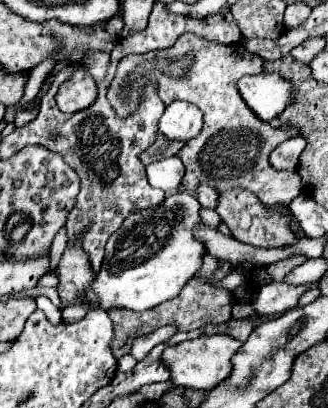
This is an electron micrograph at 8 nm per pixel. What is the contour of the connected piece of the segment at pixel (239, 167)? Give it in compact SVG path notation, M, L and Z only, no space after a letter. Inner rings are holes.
M183 34L171 48L165 50L139 54L134 57L123 58L117 67L116 75L107 92L107 100L113 106L117 118L127 118L133 112L137 112L137 104L141 100L143 86L151 80L157 82L157 94L163 100L163 104L171 104L175 100L193 102L205 116L203 130L197 138L189 140L177 156L183 160L187 172L183 176L183 186L195 194L199 184L209 184L217 192L243 188L253 192L263 204L289 204L295 196L301 194L301 178L297 178L297 170L275 170L267 158L269 154L287 138L293 136L293 130L281 130L271 128L267 122L257 118L253 112L249 112L249 106L243 102L237 88L238 81L246 75L256 75L262 72L263 60L257 54L249 53L241 44L233 46L221 46L211 44L207 40L201 40L193 34ZM183 54L195 56L195 66L191 68L191 74L183 80L173 80L165 74L147 74L145 78L139 78L131 88L131 98L127 104L117 102L119 86L129 74L141 62L154 57L175 58ZM137 61L137 62L135 62ZM137 63L137 64L135 64Z

